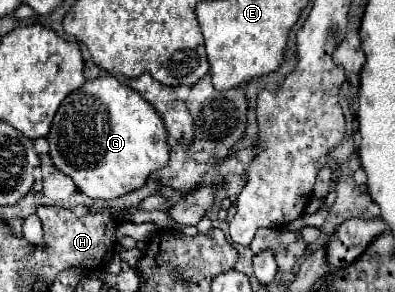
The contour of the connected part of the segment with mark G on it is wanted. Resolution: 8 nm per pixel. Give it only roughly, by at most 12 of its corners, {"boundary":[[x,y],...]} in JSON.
{"boundary":[[111,74],[63,100],[53,164],[89,198],[169,160],[155,108]]}

